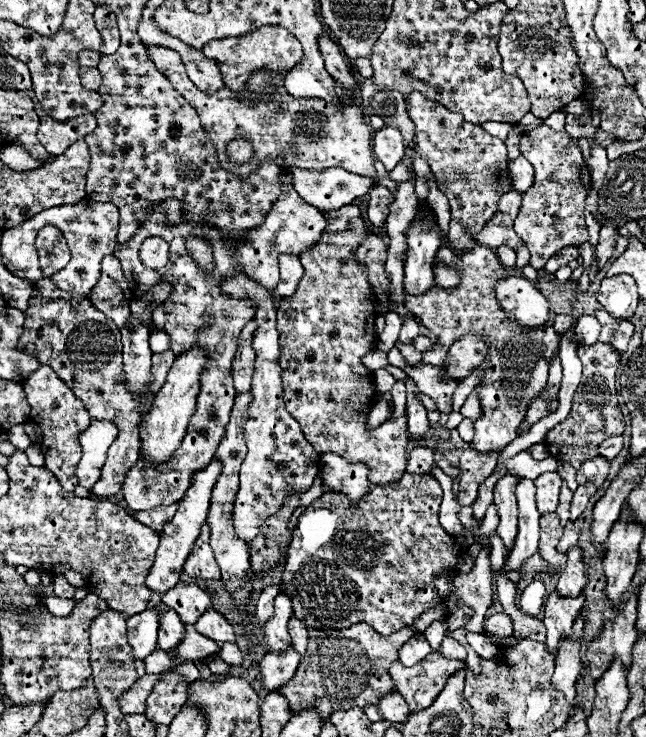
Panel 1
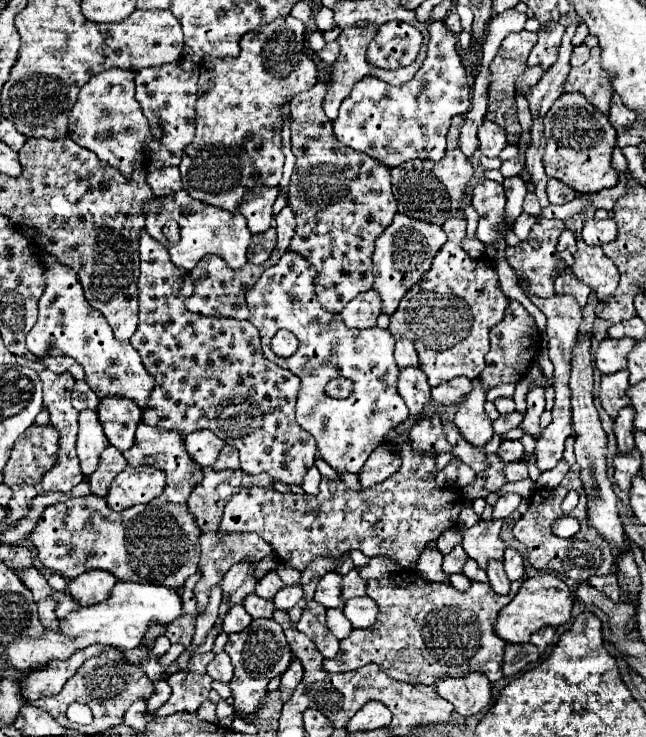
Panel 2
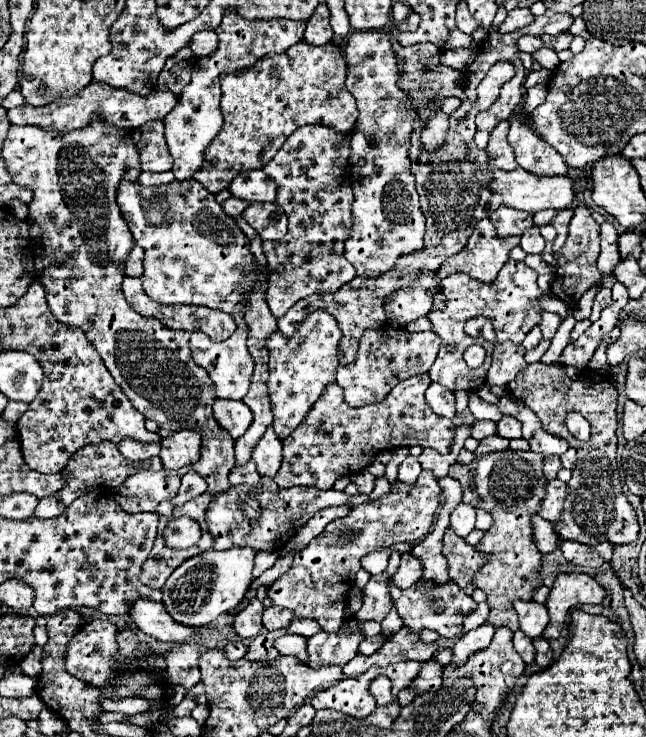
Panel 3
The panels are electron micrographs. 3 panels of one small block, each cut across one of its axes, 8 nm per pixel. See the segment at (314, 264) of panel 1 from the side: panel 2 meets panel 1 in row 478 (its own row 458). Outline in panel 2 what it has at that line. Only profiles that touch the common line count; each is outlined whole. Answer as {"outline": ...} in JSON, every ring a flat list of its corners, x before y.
{"outline":[[378,446,364,464,364,468,360,470,358,480,362,486,368,488,392,476,394,472,398,472,398,468,400,468,400,456,390,452,388,446]]}

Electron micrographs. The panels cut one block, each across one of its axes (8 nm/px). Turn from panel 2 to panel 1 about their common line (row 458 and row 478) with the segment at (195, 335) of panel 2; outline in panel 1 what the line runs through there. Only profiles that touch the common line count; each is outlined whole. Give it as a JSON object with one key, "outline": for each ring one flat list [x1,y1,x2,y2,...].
{"outline":[[232,276,230,280,226,280,224,292,232,294,234,298,252,296,252,300,258,302,258,310,254,316,254,320,258,322,258,330,252,338,256,350,256,364,252,376,254,400,248,408,248,420,244,424,244,440,248,444,248,454,240,468,240,490,234,500,234,530,238,538,250,544,258,534,260,524,282,508,282,498,286,498,292,492,306,492,312,486,314,478,318,476,320,454,316,454,316,450,308,444,300,430,300,424,286,412,282,400,276,310,270,294,246,276]]}

